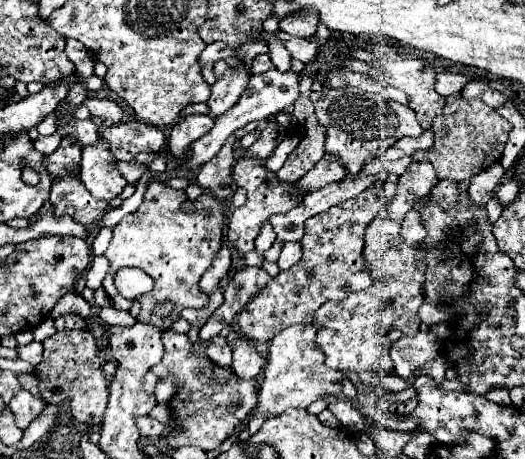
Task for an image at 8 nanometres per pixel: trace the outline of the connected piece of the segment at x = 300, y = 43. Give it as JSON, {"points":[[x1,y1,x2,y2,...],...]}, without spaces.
{"points":[[281,30,273,32,273,36,277,36,277,38,283,42,283,46,291,52,291,56,293,56,295,60,301,60,303,64,307,64,309,60,313,60,315,54,317,54,317,44,315,44,313,40,295,38,295,36,285,34,285,32,281,32]]}

